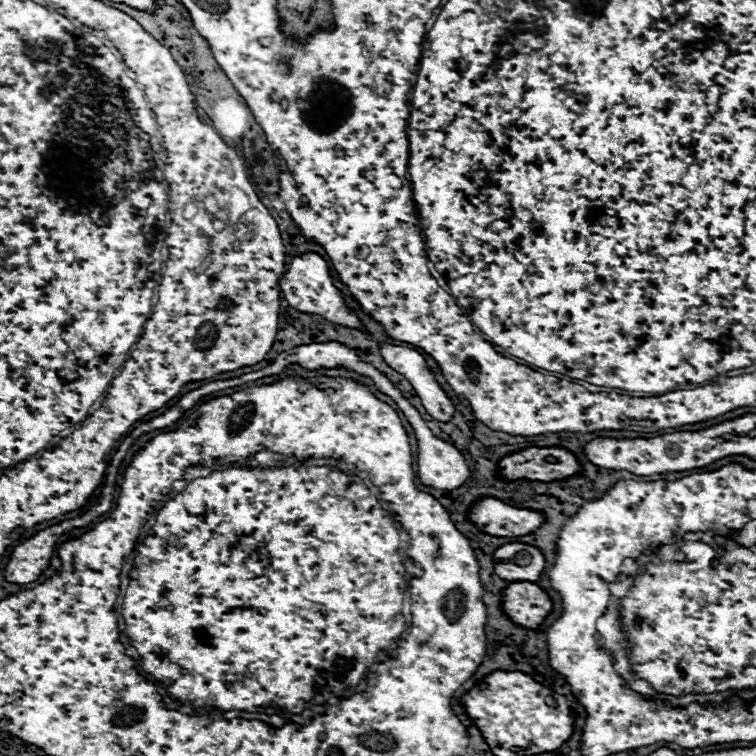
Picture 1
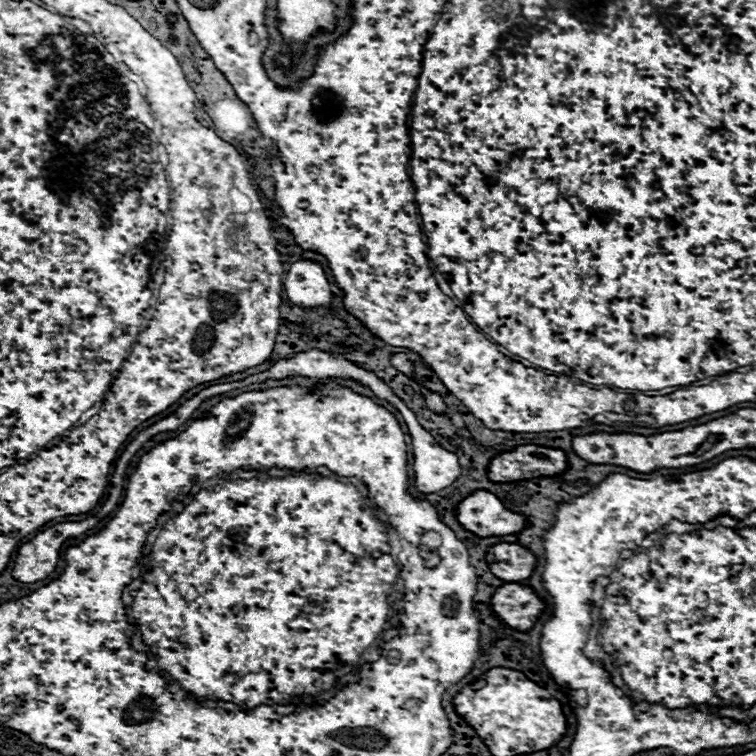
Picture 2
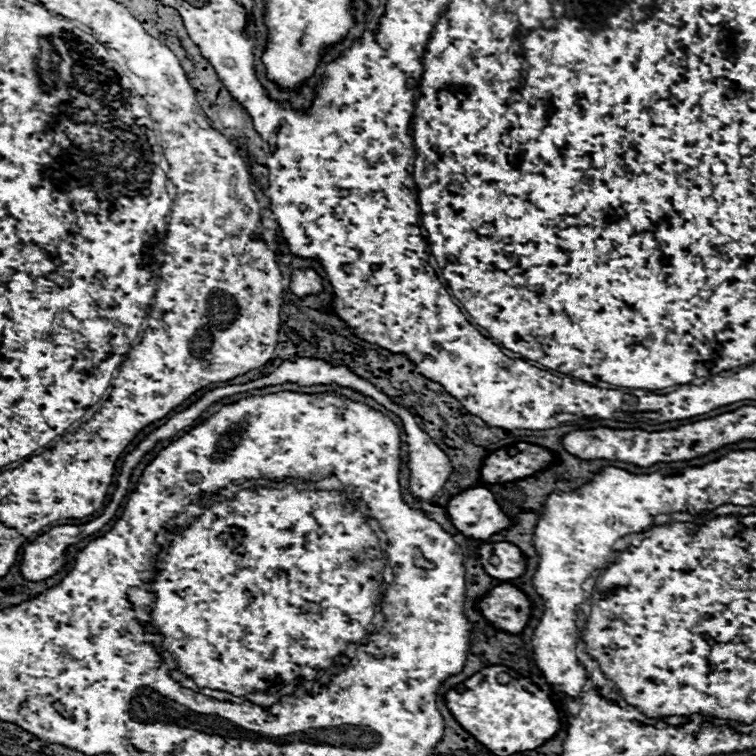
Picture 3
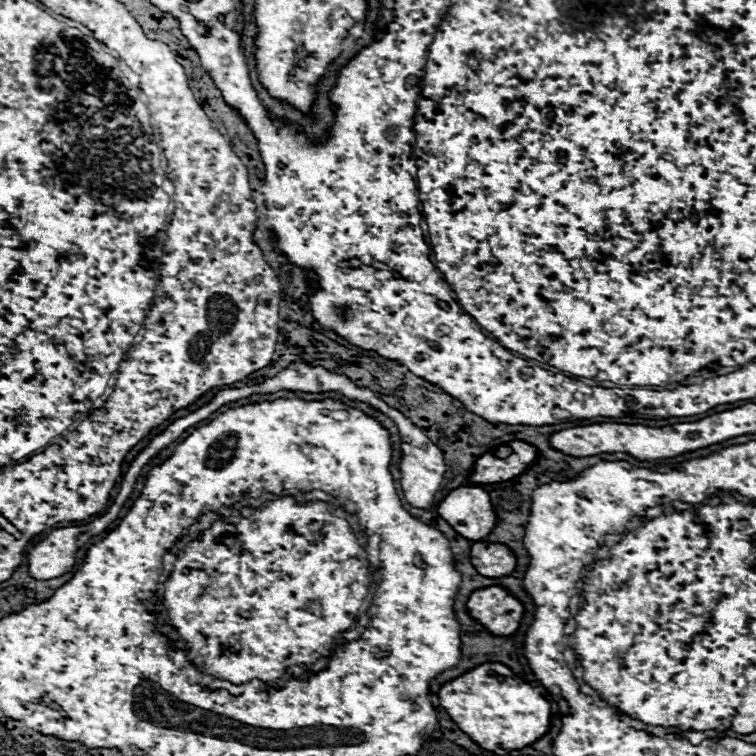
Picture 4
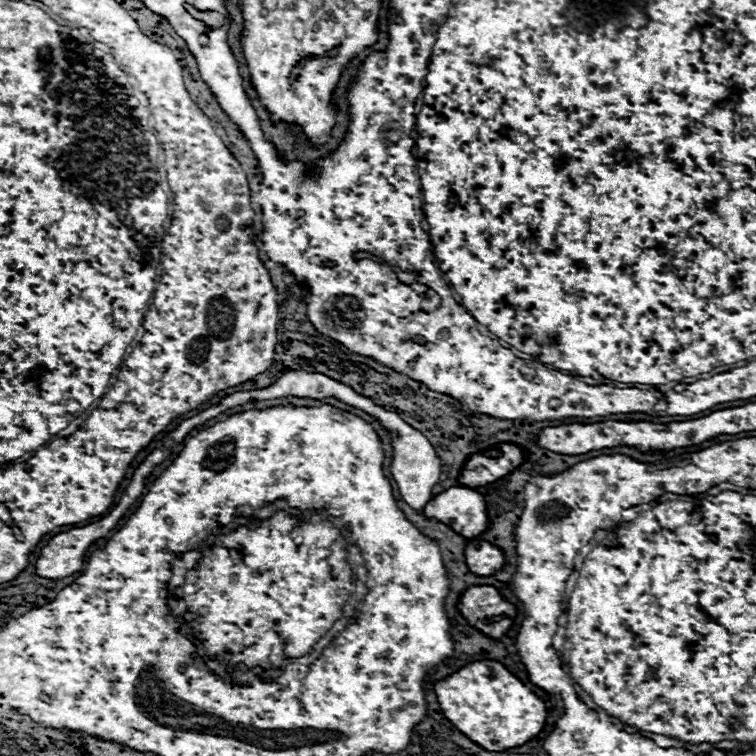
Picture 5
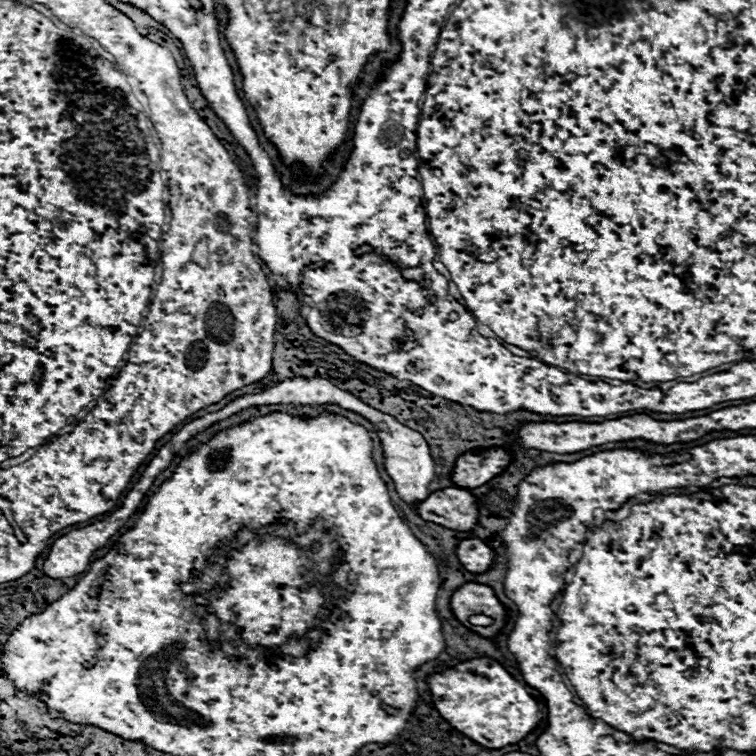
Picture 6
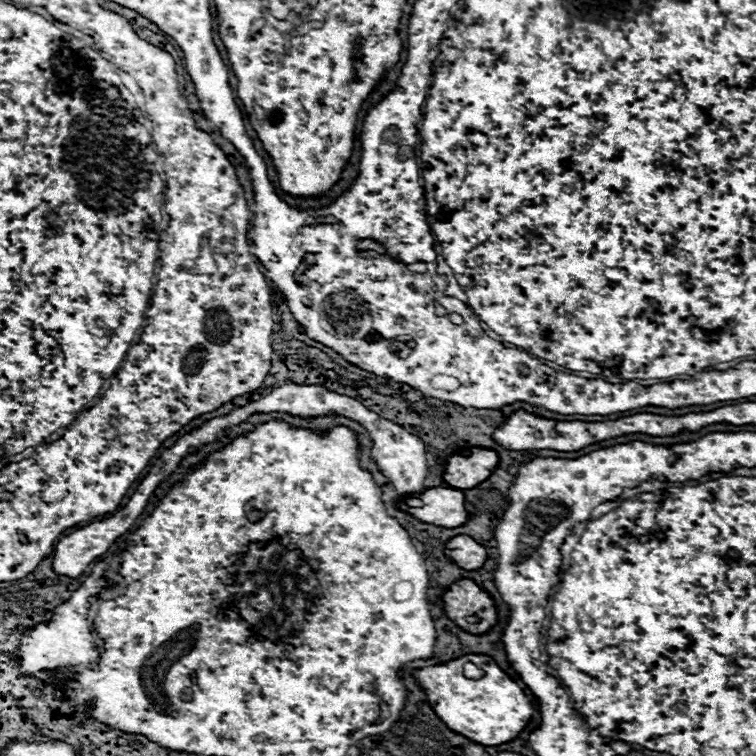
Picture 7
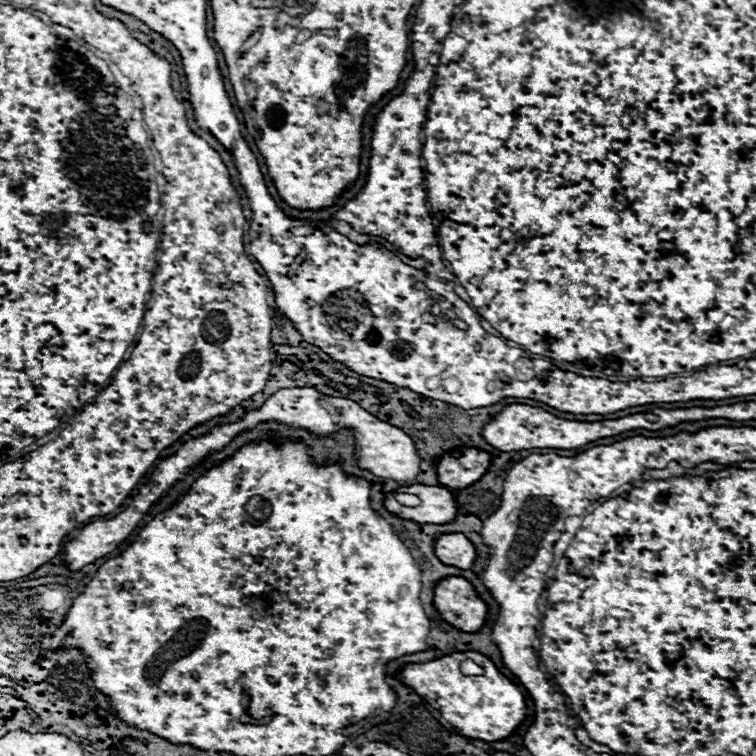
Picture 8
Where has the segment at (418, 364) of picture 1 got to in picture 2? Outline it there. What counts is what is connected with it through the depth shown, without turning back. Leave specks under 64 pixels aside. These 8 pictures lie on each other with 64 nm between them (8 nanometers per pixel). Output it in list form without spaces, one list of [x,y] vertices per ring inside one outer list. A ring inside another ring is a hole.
[[[396,352],[390,356],[392,366],[396,366],[396,370],[400,370],[406,376],[414,376],[414,360],[410,358],[408,352]],[[422,390],[422,394],[424,394],[424,402],[426,402],[426,406],[428,406],[432,412],[436,412],[436,414],[446,414],[448,406],[444,404],[444,398],[442,398],[440,394],[436,394],[436,392],[428,392],[428,390]]]

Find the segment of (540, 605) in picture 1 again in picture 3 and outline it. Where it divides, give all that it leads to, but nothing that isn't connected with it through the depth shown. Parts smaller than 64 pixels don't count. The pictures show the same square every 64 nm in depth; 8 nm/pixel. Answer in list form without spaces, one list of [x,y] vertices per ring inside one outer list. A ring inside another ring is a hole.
[[[500,584],[478,602],[484,618],[498,630],[520,634],[532,616],[532,600],[512,584]]]

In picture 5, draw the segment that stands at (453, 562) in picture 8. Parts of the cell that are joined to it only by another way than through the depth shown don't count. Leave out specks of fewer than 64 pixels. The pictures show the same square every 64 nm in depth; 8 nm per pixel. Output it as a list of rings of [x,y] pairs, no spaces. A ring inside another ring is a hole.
[[[482,538],[468,540],[464,554],[466,554],[468,568],[478,576],[492,576],[500,568],[506,566],[504,552],[498,546],[492,546],[490,542]]]

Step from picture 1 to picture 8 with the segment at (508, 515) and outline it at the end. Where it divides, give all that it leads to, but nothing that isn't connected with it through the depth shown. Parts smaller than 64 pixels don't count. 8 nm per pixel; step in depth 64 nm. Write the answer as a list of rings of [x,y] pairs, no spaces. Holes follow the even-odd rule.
[[[406,486],[406,488],[398,488],[398,492],[406,492],[406,494],[414,494],[420,498],[420,506],[408,508],[404,504],[400,504],[394,494],[386,496],[386,508],[406,520],[414,520],[414,522],[442,522],[448,524],[452,520],[456,520],[458,516],[458,504],[454,494],[444,488],[444,486]]]

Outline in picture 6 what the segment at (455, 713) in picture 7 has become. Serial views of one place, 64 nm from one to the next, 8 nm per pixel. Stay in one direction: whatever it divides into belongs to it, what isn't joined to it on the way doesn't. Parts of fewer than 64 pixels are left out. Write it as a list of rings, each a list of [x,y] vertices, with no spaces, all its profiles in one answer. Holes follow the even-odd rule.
[[[474,658],[428,678],[434,706],[458,732],[488,750],[498,750],[526,738],[542,720],[540,702],[494,658]]]

